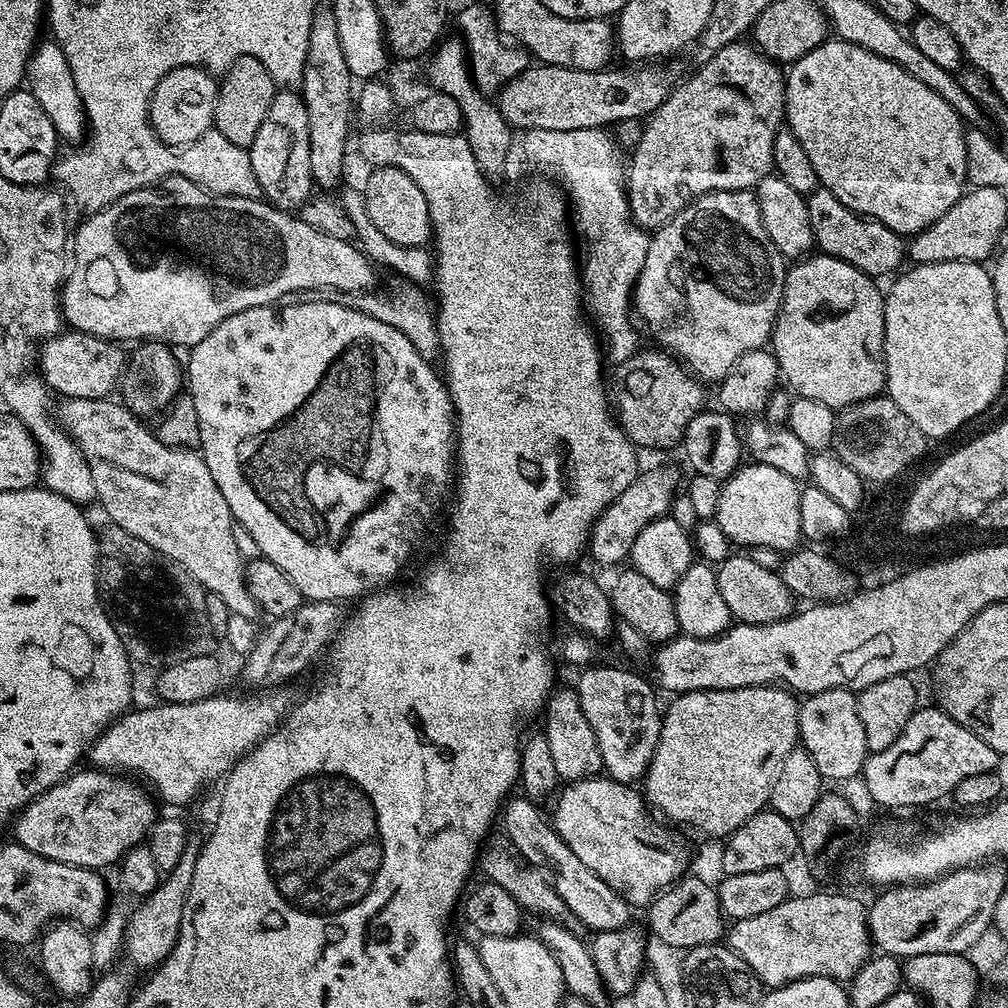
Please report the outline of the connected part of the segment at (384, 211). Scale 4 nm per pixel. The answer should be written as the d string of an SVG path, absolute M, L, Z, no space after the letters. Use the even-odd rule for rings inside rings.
M376 166L368 176L368 185L363 185L366 214L386 238L398 246L425 247L433 239L430 210L426 206L426 194L418 190L414 178L395 166Z

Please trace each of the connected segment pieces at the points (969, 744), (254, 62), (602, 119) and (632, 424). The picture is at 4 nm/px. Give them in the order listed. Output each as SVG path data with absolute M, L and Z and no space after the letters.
M917 707L897 740L865 760L862 781L874 803L884 808L920 808L943 796L944 799L951 797L954 786L965 778L997 771L996 763L1002 760L1000 753L986 746L978 734L954 722L940 707L931 707Z
M237 56L223 76L216 90L212 123L222 138L230 138L234 146L248 149L254 142L254 134L258 134L258 126L262 126L262 118L266 118L266 110L270 110L270 102L276 96L278 85L270 78L270 70L266 70L266 66L262 66L262 62L253 56Z
M534 64L504 85L498 94L497 108L514 130L603 129L616 122L642 120L656 112L669 94L668 74L660 66L642 64L632 70L584 71Z
M639 350L628 361L621 362L616 371L616 396L614 392L614 415L629 440L637 449L672 448L684 439L684 427L698 413L705 411L705 385L675 356L663 351Z

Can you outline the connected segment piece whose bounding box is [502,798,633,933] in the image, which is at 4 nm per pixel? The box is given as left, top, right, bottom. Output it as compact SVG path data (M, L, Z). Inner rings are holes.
M527 798L519 799L509 799L503 805L503 831L511 838L512 844L518 846L518 850L526 859L551 873L558 894L562 902L566 902L569 913L573 917L577 916L586 927L592 928L593 933L625 927L631 921L628 919L633 912L628 901L623 900L613 888L606 886L606 882L602 882L602 878L598 878L598 874L594 874L590 866L578 859L578 854L574 854L574 850L566 846L566 842L557 834L551 823L545 817L544 820L540 817L540 812L536 809L539 807L533 801Z

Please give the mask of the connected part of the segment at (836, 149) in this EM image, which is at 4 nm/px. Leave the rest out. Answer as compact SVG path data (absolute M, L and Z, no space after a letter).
M829 38L814 50L810 50L810 54L794 61L787 69L784 82L784 114L786 127L794 134L794 138L798 138L798 142L802 142L802 147L806 150L806 158L810 158L810 163L814 166L814 174L818 174L820 187L830 190L830 194L834 194L834 198L838 198L842 206L854 210L860 216L868 216L872 220L882 222L882 226L890 226L890 230L894 230L899 236L911 238L917 232L926 230L926 226L938 222L938 218L942 218L942 214L946 214L946 210L950 210L950 206L954 206L954 202L958 202L958 198L966 191L968 175L964 141L965 121L960 119L957 112L950 106L950 102L946 102L946 98L938 98L938 94L934 94L930 86L918 82L914 74L906 74L902 66L886 58L878 58L878 54L862 46L839 38Z

